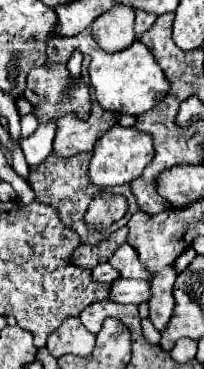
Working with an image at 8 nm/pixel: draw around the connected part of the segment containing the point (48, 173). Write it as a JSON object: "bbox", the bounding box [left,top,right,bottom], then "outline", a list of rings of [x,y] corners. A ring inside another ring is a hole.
{"bbox":[30,153,140,243],"outline":[[[78,153],[74,157],[58,157],[58,155],[48,155],[48,159],[36,167],[30,167],[30,185],[34,187],[36,191],[36,199],[44,205],[50,205],[54,209],[58,209],[60,213],[60,219],[66,227],[74,229],[78,235],[80,235],[80,241],[82,243],[100,243],[104,237],[112,235],[116,229],[124,227],[128,223],[128,219],[140,209],[132,191],[130,191],[130,185],[124,185],[124,187],[118,187],[116,191],[122,191],[126,197],[128,197],[128,215],[124,219],[120,219],[118,223],[114,223],[112,227],[108,229],[100,229],[96,233],[90,233],[88,227],[86,227],[86,221],[84,221],[84,215],[86,215],[86,209],[92,201],[92,197],[98,193],[98,187],[94,187],[88,179],[88,163],[90,163],[90,155],[92,153]]]}

